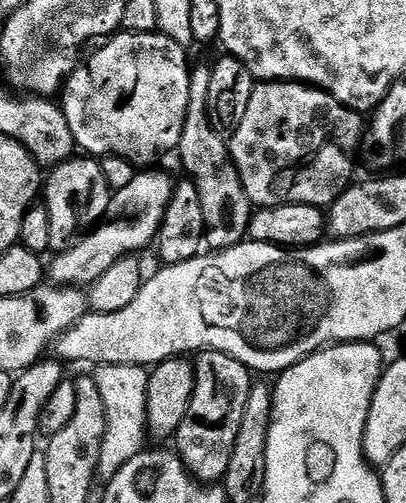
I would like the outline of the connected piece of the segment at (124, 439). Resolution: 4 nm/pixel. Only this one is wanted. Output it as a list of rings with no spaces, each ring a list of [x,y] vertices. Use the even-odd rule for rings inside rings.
[[[105,366],[95,368],[94,378],[104,402],[104,416],[108,422],[98,468],[99,478],[107,481],[116,476],[124,463],[129,463],[135,455],[141,454],[145,446],[143,443],[148,426],[148,379],[136,379],[136,371],[107,371]]]

